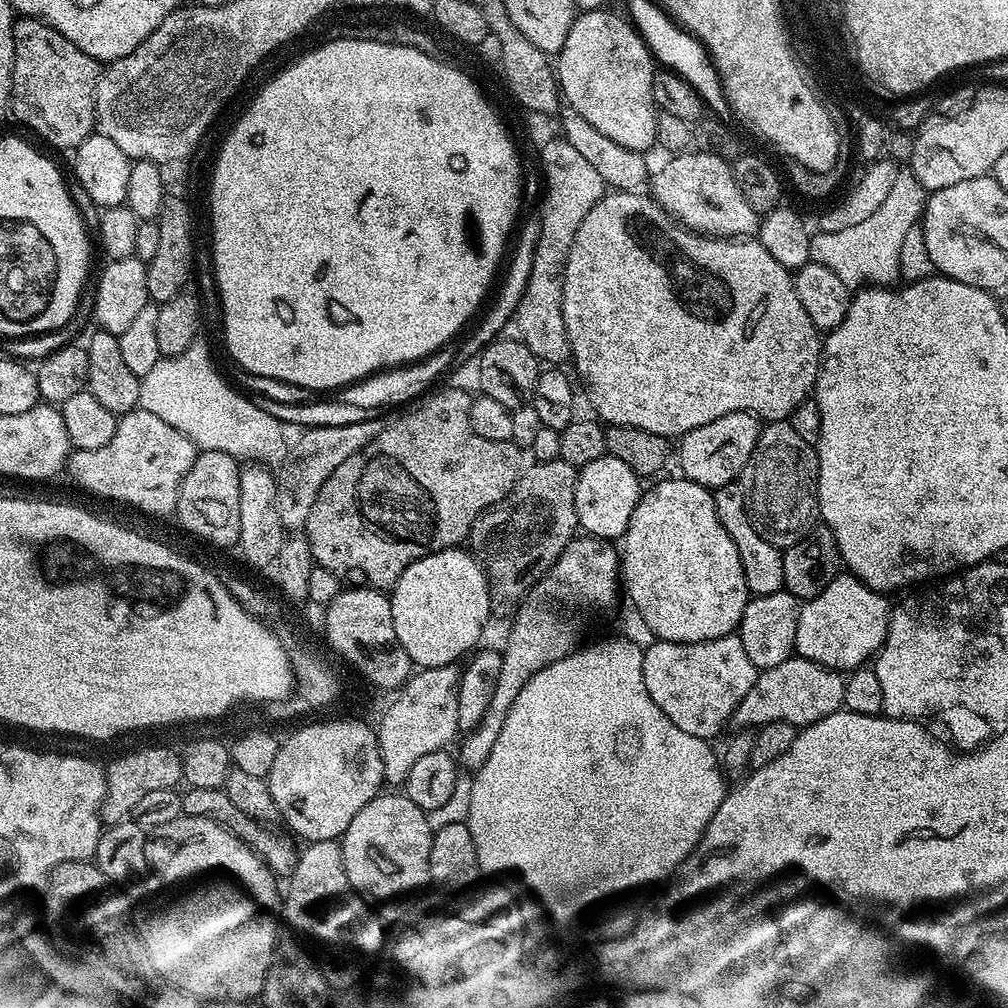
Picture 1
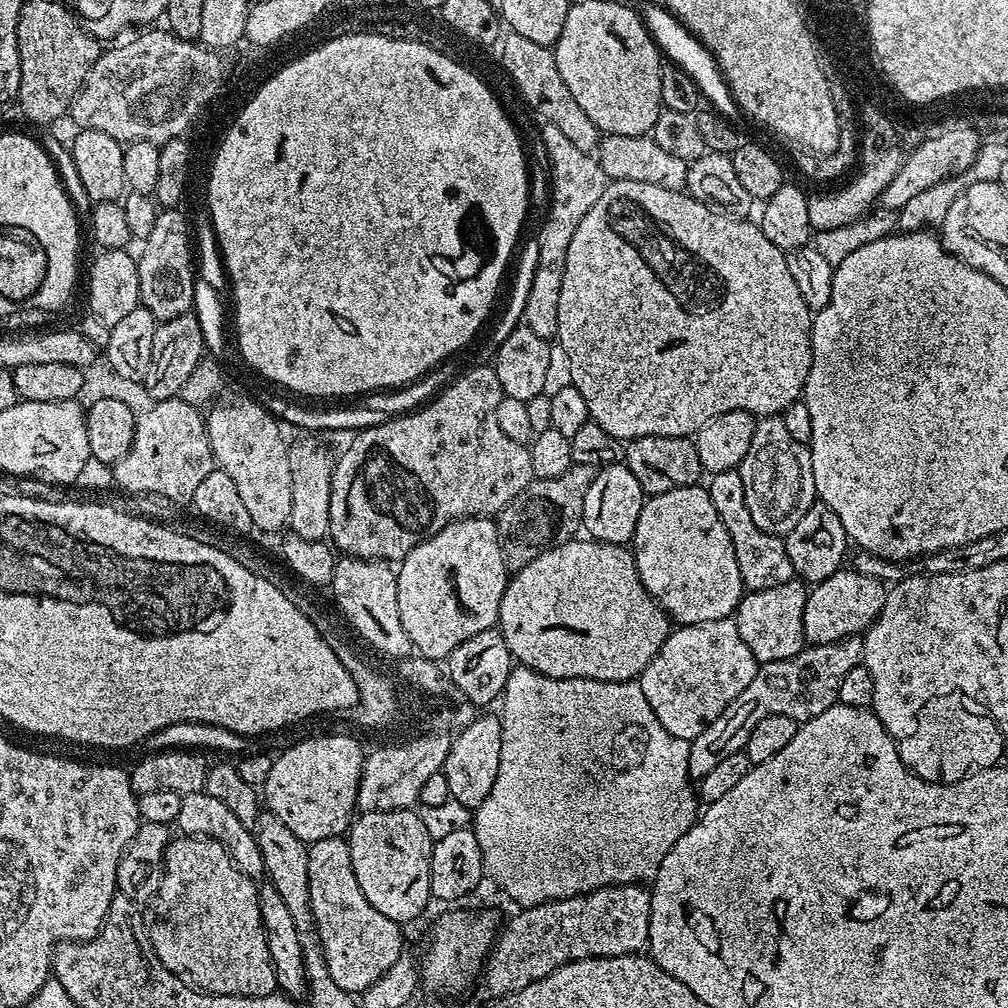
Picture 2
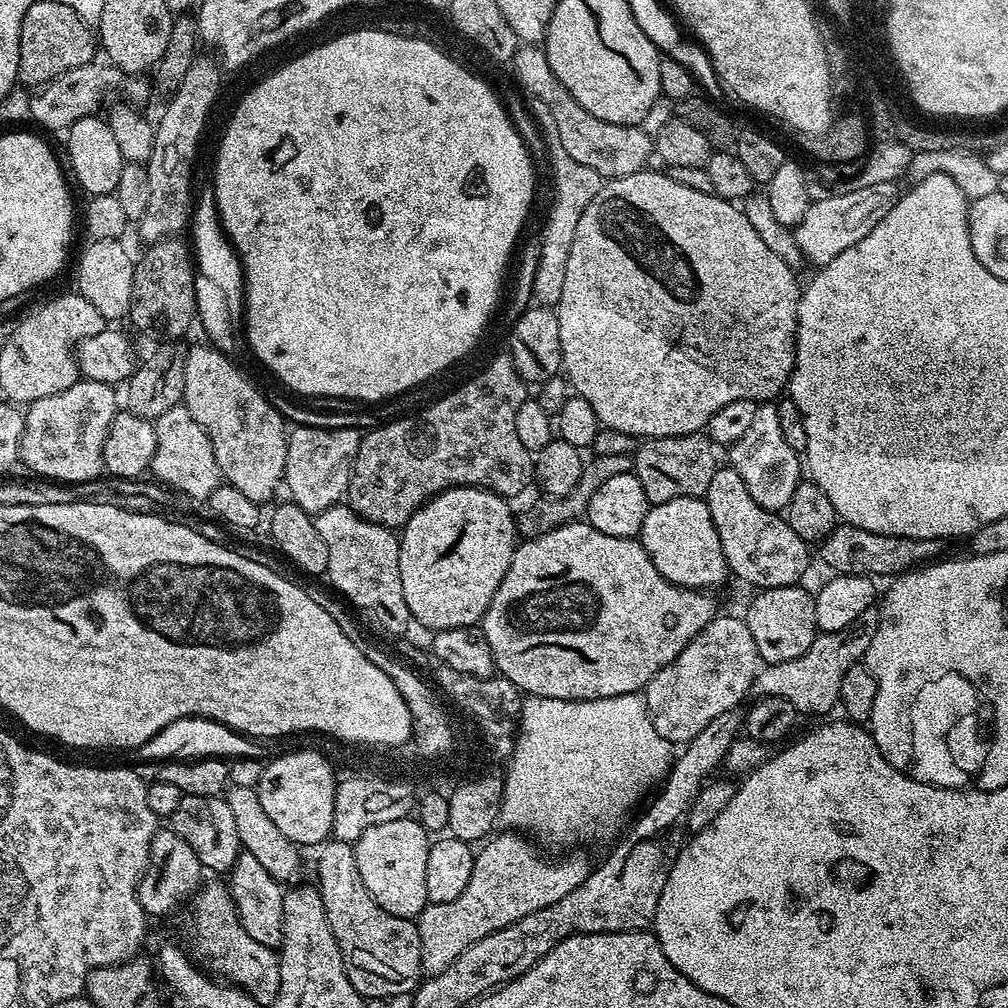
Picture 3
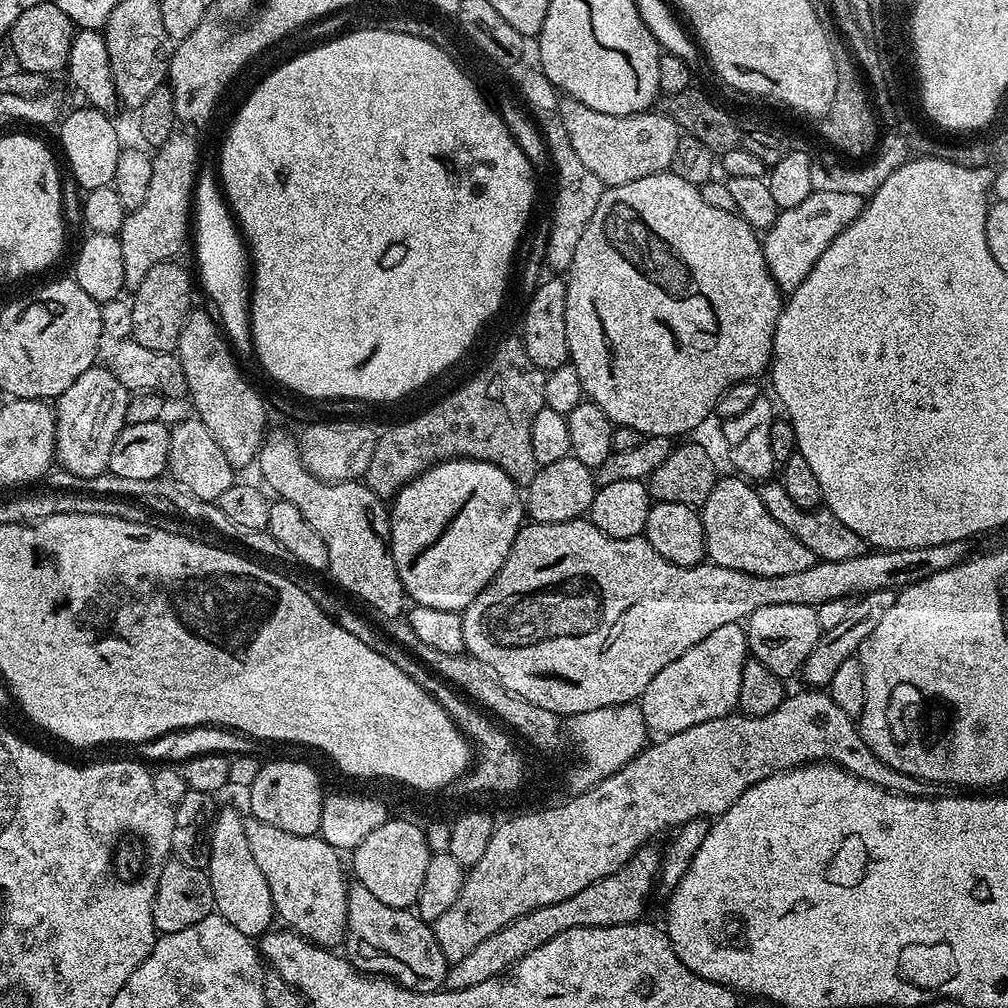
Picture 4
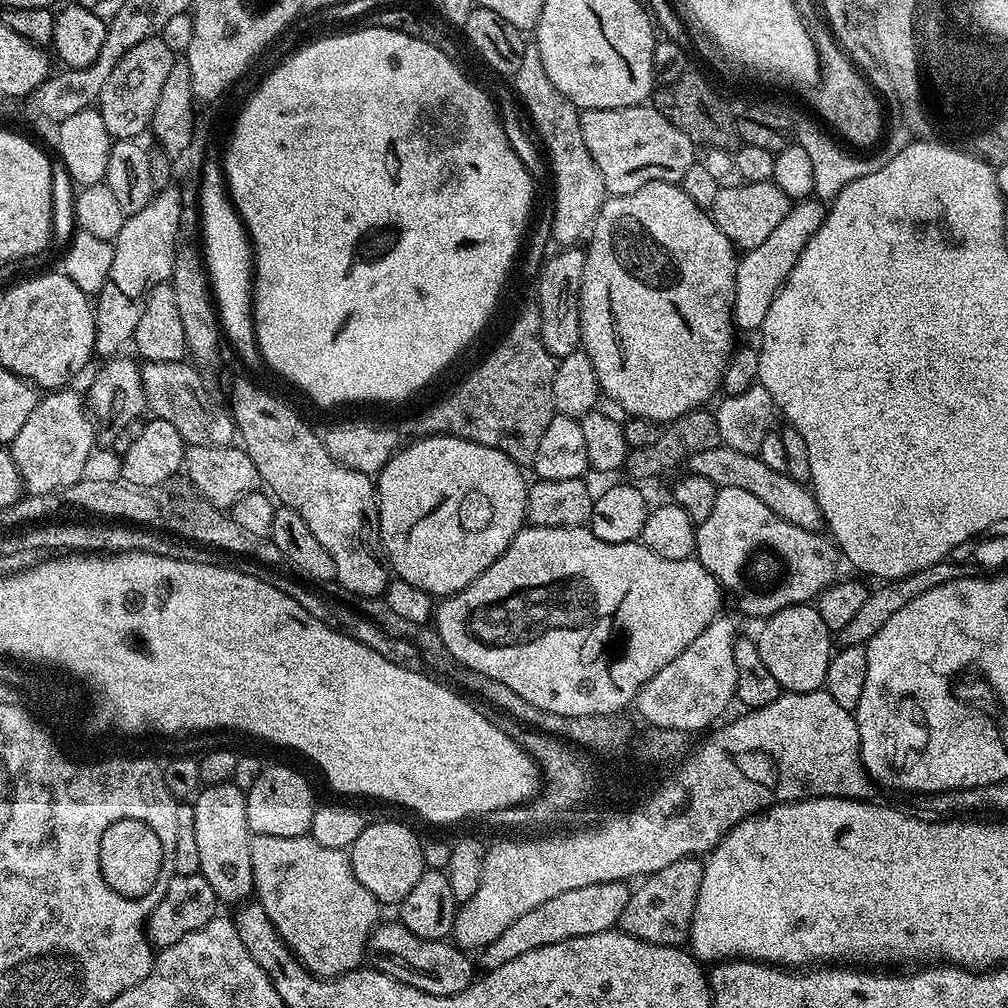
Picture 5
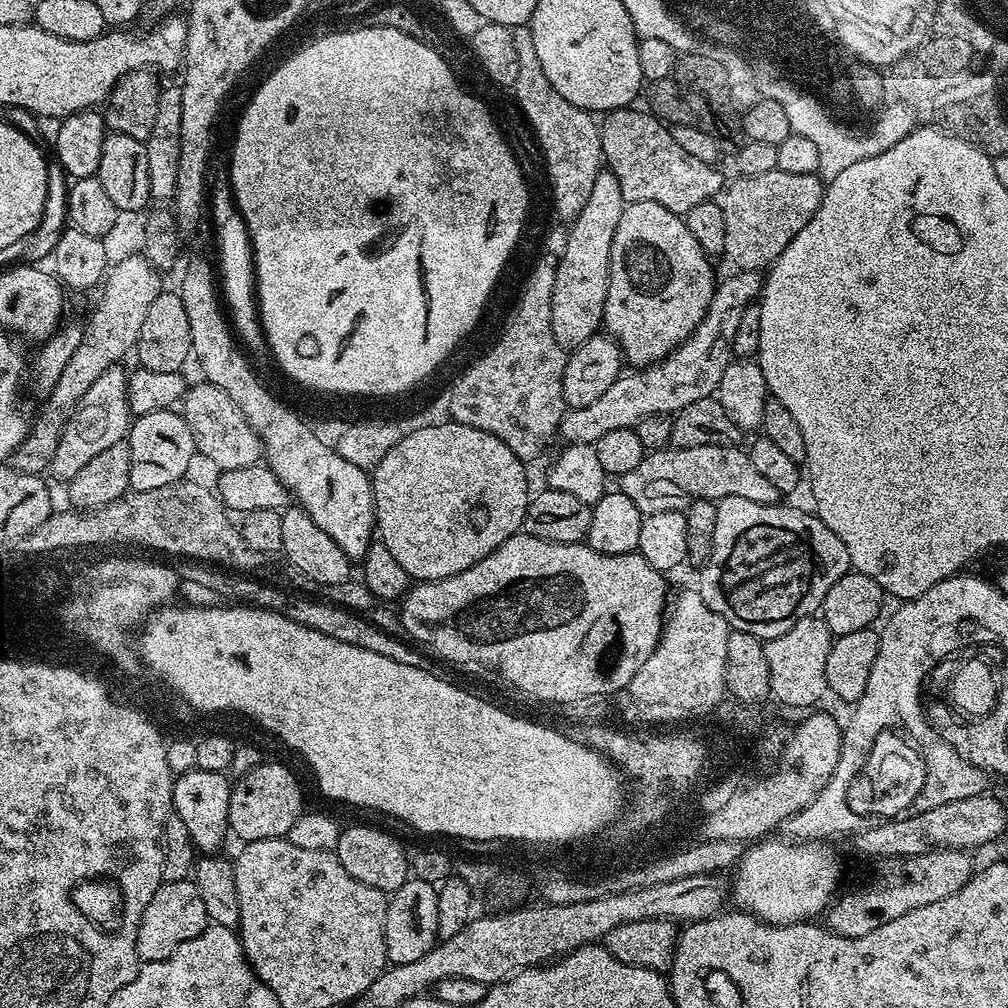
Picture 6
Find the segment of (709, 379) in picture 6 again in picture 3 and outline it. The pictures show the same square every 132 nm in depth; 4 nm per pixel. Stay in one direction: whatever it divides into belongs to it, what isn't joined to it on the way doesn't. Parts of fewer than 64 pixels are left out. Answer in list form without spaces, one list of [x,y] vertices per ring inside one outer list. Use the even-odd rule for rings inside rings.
[[[897,181],[874,182],[874,186],[862,186],[858,190],[850,190],[846,194],[838,194],[833,191],[826,198],[812,200],[806,210],[806,218],[797,224],[794,235],[798,246],[802,250],[805,261],[809,265],[823,266],[828,264],[844,250],[850,250],[854,242],[862,242],[874,226],[882,222],[894,210],[896,201],[900,199],[902,192]]]

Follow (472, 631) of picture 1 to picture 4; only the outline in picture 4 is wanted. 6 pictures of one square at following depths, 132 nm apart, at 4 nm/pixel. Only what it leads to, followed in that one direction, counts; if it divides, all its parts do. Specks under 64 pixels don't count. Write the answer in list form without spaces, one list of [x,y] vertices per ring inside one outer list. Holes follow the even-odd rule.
[[[457,458],[455,460],[441,460],[433,468],[427,468],[421,476],[415,476],[409,484],[405,484],[391,501],[390,520],[392,557],[407,599],[413,605],[434,606],[434,610],[450,610],[451,612],[463,613],[464,609],[470,606],[470,602],[474,602],[474,598],[478,598],[478,594],[482,594],[482,590],[498,574],[505,558],[510,554],[514,538],[520,533],[520,529],[526,520],[526,504],[522,499],[521,489],[506,474],[506,470],[502,470],[490,462]]]

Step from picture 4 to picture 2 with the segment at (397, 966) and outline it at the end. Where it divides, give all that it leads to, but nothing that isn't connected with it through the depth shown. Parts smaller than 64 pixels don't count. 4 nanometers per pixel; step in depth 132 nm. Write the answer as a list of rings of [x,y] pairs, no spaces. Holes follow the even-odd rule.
[[[344,836],[322,838],[308,845],[310,858],[310,910],[312,911],[312,927],[320,939],[320,945],[326,958],[326,970],[330,970],[330,978],[342,986],[342,990],[353,994],[362,994],[366,989],[378,982],[394,962],[405,951],[404,940],[400,937],[401,925],[386,918],[386,914],[378,914],[370,902],[366,902],[366,894],[362,894],[362,886],[358,886],[358,878],[354,878],[354,866],[350,862],[350,846]]]

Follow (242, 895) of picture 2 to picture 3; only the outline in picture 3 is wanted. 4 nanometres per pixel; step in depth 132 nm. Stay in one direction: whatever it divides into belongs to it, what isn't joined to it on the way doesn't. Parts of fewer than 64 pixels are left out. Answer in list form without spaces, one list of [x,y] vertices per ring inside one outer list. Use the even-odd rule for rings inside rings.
[[[205,883],[190,901],[192,908],[192,948],[193,957],[209,973],[223,978],[227,983],[235,984],[243,992],[253,996],[257,1005],[271,1005],[278,994],[280,981],[280,958],[277,949],[262,946],[254,942],[238,918],[232,896],[228,893],[227,883]]]

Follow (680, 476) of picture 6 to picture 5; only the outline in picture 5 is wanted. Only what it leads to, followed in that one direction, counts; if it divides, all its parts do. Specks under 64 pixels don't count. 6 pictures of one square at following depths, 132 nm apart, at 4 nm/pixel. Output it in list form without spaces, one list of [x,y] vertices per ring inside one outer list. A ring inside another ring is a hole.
[[[721,446],[714,450],[702,450],[702,454],[694,454],[688,459],[686,468],[691,475],[714,482],[717,489],[738,486],[749,494],[754,494],[754,498],[758,498],[758,502],[763,502],[769,510],[774,510],[778,518],[794,522],[794,526],[802,526],[802,530],[819,532],[825,527],[824,515],[811,487],[808,484],[799,484],[787,472],[770,470],[770,466],[766,466],[759,455],[742,454],[742,450],[730,450]]]

